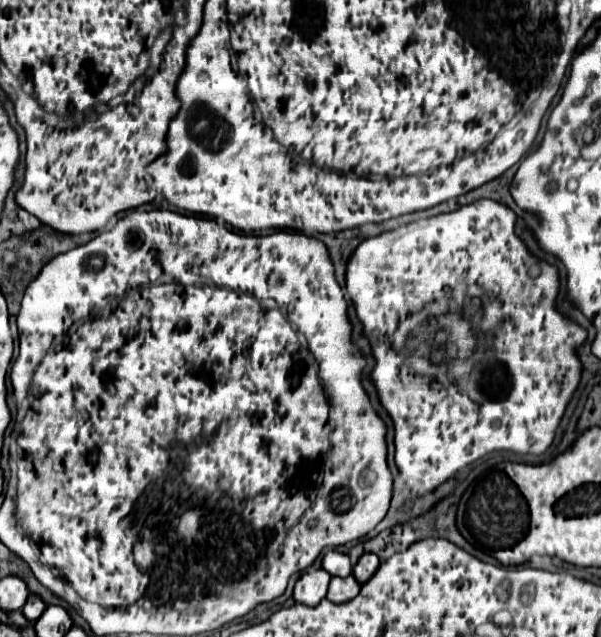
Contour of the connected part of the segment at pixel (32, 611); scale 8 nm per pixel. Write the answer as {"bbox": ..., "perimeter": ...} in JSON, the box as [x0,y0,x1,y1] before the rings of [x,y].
{"bbox":[23,593,47,621],"perimeter":[[[31,593],[29,599],[27,599],[27,603],[25,603],[25,607],[23,607],[23,615],[25,615],[29,621],[35,621],[45,609],[47,609],[45,601],[43,601],[39,595]]]}

